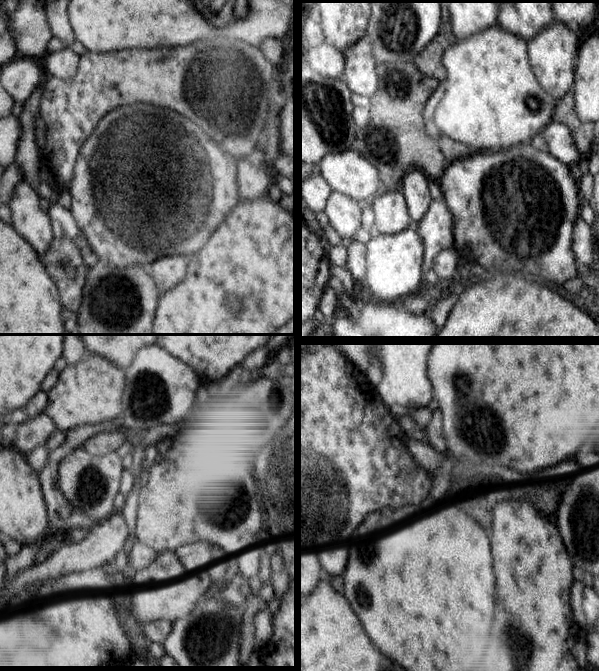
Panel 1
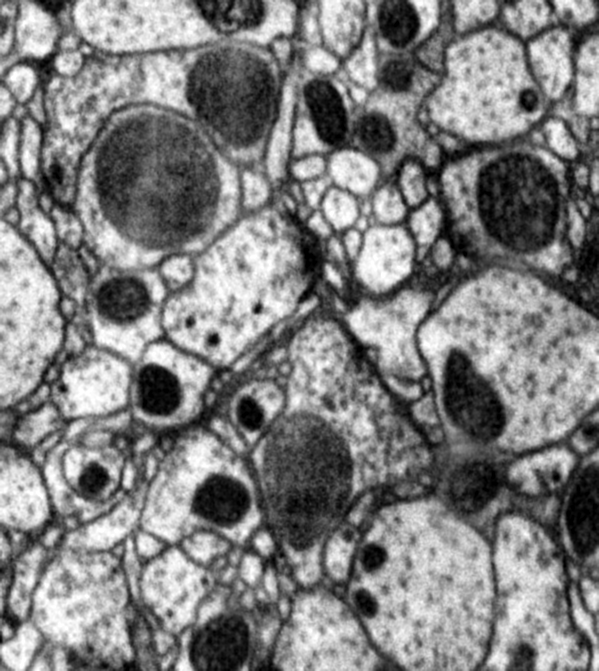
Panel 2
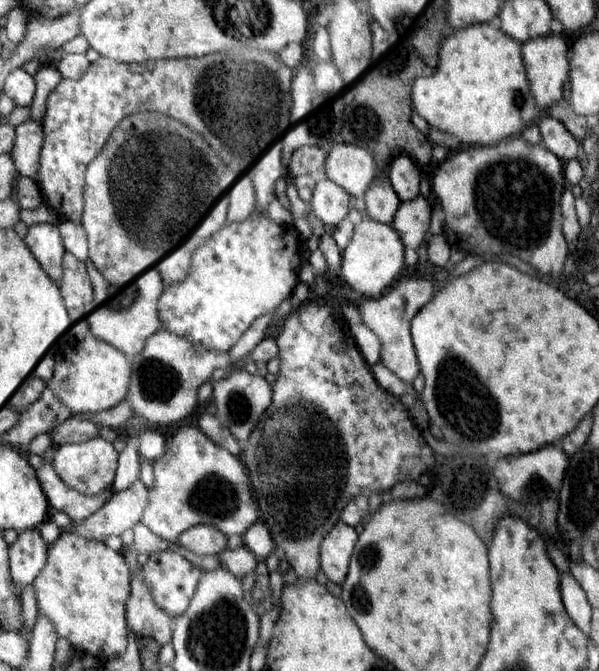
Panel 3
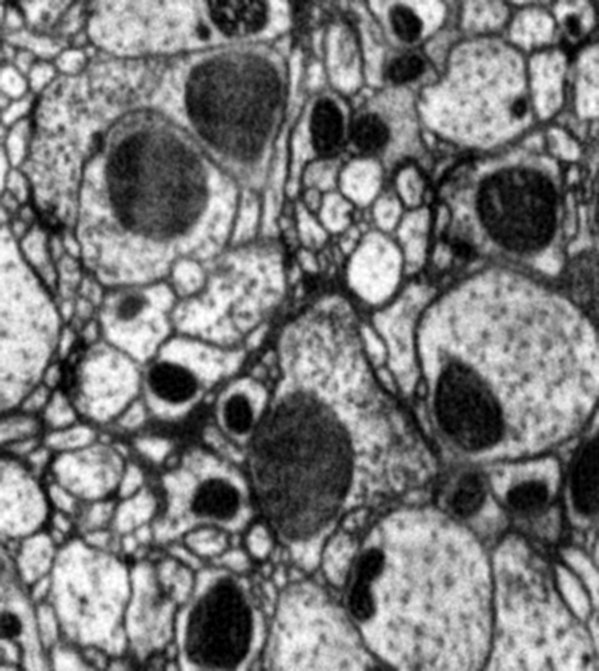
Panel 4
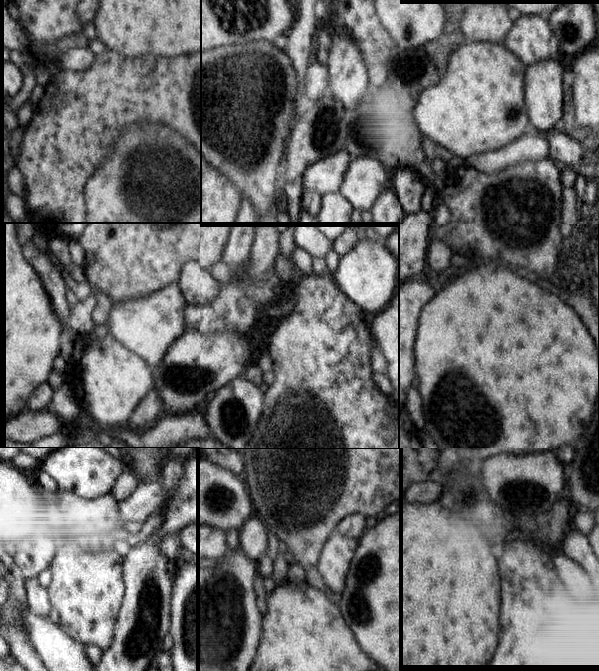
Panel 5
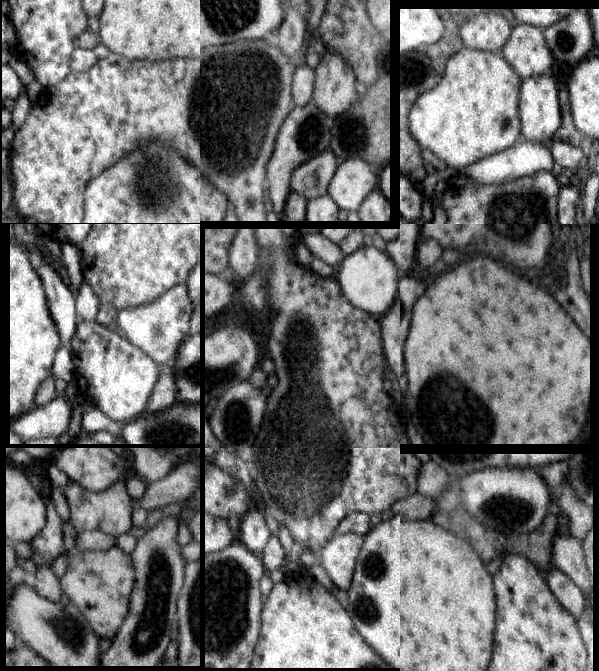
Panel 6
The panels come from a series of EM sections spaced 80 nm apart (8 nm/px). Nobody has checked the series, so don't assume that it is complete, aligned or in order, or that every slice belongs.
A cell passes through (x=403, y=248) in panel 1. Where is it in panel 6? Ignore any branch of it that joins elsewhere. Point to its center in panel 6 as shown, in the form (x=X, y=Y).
(x=369, y=278)

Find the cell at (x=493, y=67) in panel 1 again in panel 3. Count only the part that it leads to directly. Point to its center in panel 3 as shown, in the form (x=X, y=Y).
(x=481, y=95)

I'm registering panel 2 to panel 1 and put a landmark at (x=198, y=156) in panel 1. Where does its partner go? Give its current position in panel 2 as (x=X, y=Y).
(x=204, y=155)

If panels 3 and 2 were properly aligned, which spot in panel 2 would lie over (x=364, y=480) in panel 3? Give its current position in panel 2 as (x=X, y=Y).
(x=368, y=484)

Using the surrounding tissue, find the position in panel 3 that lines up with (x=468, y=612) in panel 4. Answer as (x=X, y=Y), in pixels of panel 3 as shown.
(x=466, y=610)

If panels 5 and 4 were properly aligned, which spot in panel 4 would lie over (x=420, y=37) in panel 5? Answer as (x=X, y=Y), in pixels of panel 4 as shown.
(x=419, y=34)

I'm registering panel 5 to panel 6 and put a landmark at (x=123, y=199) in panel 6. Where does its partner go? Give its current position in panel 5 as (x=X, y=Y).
(x=126, y=198)

